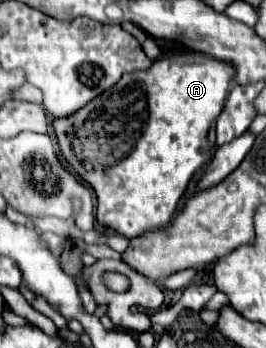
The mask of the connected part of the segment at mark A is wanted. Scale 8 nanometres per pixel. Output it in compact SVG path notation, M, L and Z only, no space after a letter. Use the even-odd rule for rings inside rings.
M204 53L164 57L154 61L146 71L132 71L122 75L114 87L90 101L76 115L54 121L62 155L96 191L96 219L104 229L134 239L148 231L164 229L170 225L176 213L176 205L188 189L190 179L202 165L212 159L212 147L206 137L210 127L224 111L234 75L236 69L230 63L212 59ZM174 61L182 65L192 63L192 67L170 67Z

